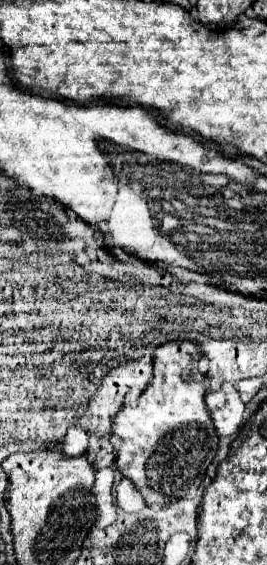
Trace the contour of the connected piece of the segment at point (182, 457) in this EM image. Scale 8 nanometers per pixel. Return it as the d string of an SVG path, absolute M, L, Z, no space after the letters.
M164 341L154 349L154 377L146 391L140 395L136 407L122 407L114 417L112 433L118 435L124 443L118 449L116 463L124 477L128 477L136 489L144 495L150 507L168 505L184 497L192 487L198 487L206 475L208 465L218 451L218 435L210 421L210 413L204 403L206 395L206 377L198 371L198 361L202 353L200 347L192 341Z

